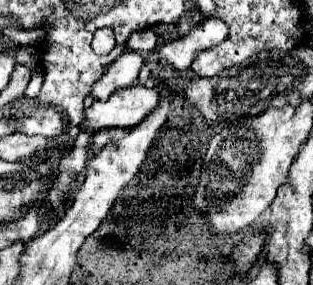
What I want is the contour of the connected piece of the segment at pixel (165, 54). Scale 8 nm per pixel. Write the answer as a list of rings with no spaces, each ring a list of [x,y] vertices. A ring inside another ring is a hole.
[[[207,17],[205,21],[197,23],[187,35],[177,37],[173,41],[165,41],[165,45],[159,49],[159,57],[175,69],[183,71],[191,67],[191,63],[201,51],[217,47],[227,39],[227,35],[229,27],[221,19]]]

